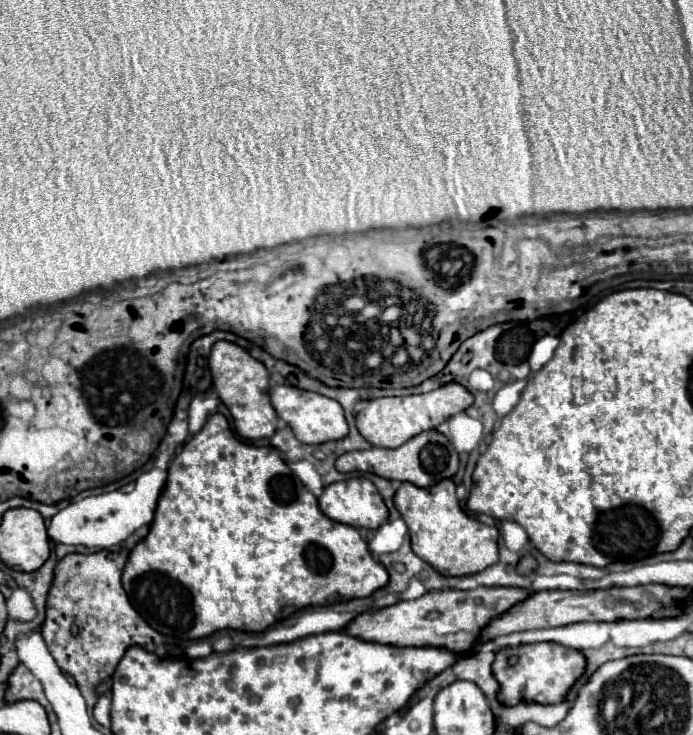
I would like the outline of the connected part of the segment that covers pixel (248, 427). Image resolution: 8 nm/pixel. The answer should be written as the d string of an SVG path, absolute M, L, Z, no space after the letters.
M217 341L209 355L209 369L213 377L213 387L219 399L227 405L237 433L249 441L271 437L277 429L279 417L269 401L269 371L265 369L265 365L253 359L239 345L229 341Z

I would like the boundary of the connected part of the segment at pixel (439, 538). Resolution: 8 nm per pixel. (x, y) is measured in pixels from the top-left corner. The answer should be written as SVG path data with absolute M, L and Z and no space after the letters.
M443 479L431 487L417 487L413 483L401 483L395 497L395 507L405 519L411 535L411 547L415 555L431 563L435 571L447 577L473 575L489 565L497 563L497 527L489 527L473 517L469 517L455 497L455 483Z

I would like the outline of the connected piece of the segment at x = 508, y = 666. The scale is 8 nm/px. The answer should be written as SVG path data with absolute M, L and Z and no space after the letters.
M527 643L519 647L505 647L495 653L495 661L491 665L493 677L499 683L497 701L505 707L515 707L519 701L541 705L561 703L585 669L587 659L581 655L581 651L563 647L559 643Z

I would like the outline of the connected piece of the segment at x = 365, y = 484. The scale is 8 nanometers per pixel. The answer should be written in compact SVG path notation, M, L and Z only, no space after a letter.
M353 477L349 481L337 481L337 483L327 485L323 489L323 495L319 497L319 507L333 521L339 521L339 523L345 523L351 527L363 527L363 529L377 529L389 517L389 511L383 503L379 491L365 477Z

